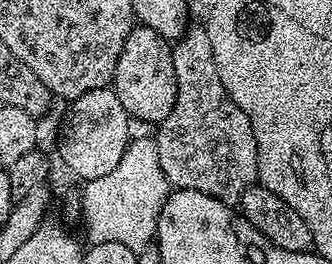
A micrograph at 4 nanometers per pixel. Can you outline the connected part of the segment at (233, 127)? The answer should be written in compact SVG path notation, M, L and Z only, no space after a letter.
M191 27L179 41L173 42L172 67L176 67L176 103L168 119L160 122L156 129L160 167L168 183L174 189L200 191L227 203L241 202L244 191L251 189L258 181L258 144L248 115L236 107L236 103L226 93L224 83L220 83L216 55L205 28Z

